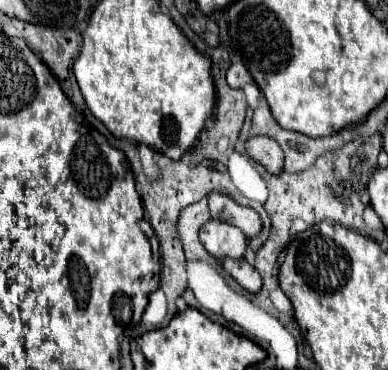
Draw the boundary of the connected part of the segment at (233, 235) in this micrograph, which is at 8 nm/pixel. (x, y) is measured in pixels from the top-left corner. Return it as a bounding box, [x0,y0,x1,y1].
[199,219,247,259]

